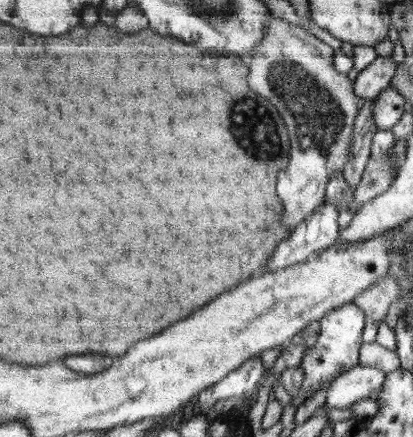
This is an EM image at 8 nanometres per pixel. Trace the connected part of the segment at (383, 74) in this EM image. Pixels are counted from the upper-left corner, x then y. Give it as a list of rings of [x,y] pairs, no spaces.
[[[376,56],[353,80],[353,93],[364,101],[374,99],[389,86],[396,67],[392,57],[382,59]]]

